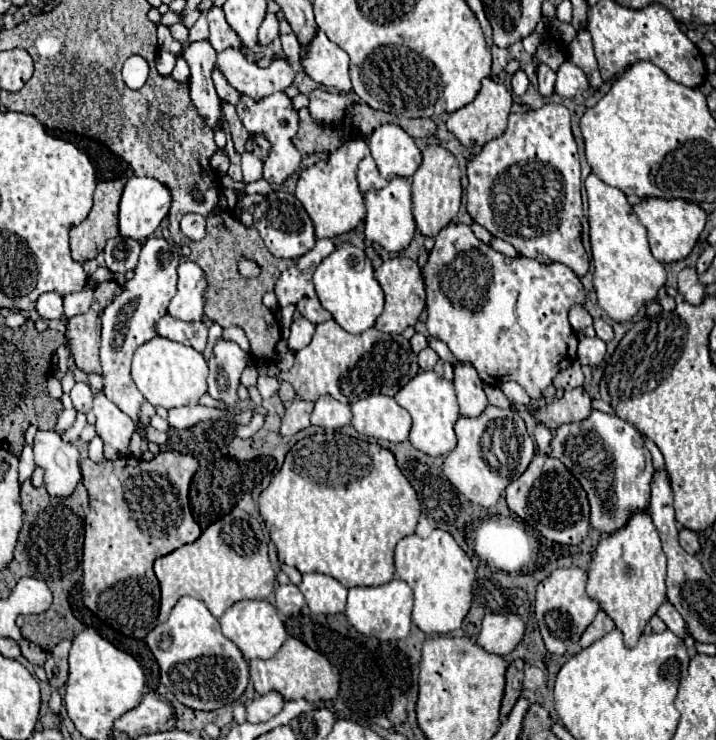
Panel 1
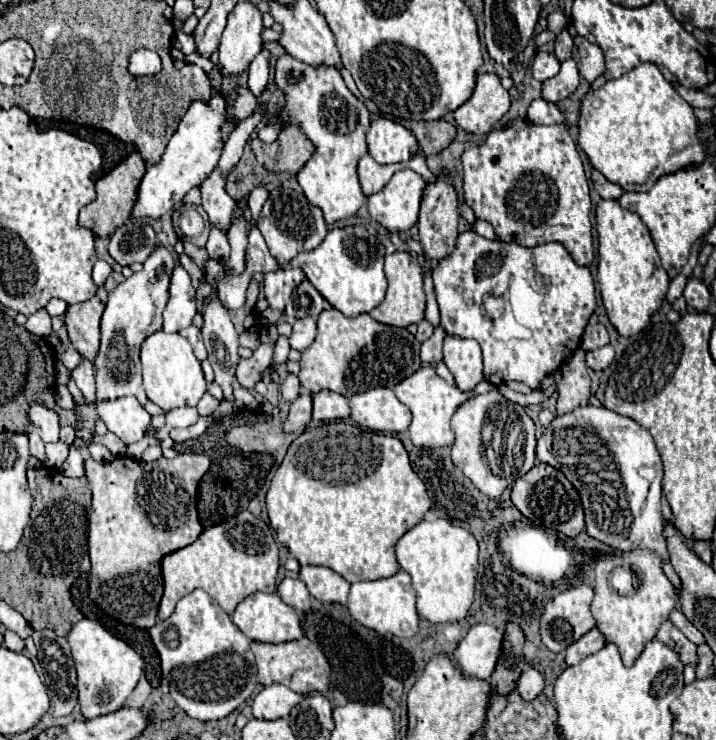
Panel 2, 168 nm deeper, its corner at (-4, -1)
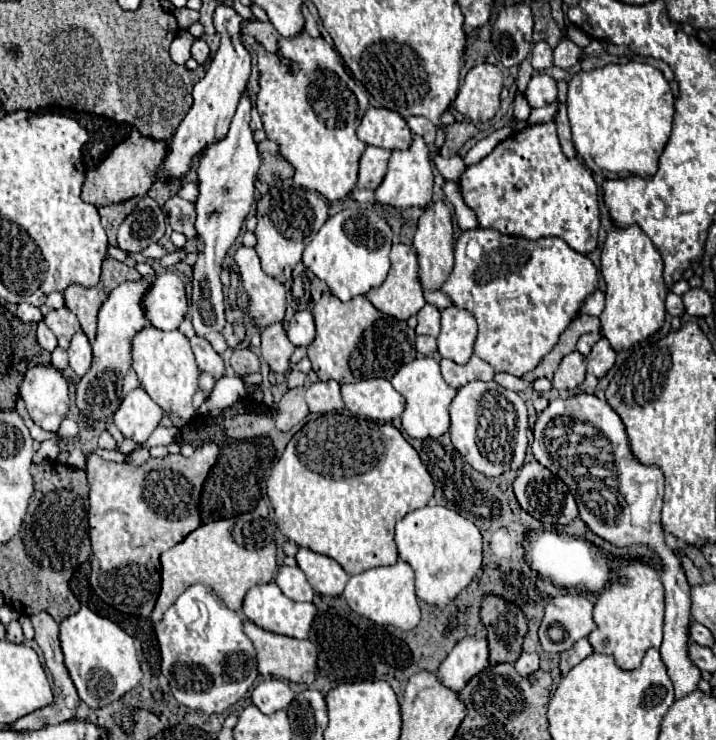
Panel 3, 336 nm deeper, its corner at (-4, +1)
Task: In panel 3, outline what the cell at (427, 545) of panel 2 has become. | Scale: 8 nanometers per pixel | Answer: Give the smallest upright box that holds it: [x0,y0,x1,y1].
[396,505,482,609]

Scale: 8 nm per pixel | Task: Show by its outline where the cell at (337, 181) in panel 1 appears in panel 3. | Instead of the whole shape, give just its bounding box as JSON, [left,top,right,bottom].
[256,31,368,201]

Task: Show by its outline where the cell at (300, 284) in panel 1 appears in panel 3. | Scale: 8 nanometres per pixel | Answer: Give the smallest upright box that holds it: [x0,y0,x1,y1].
[236,247,286,327]

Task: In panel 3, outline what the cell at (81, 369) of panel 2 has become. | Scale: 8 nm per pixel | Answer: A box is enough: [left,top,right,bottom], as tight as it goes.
[68,331,92,379]

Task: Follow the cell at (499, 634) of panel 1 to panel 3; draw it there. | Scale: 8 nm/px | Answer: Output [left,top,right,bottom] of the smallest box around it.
[438,635,488,691]

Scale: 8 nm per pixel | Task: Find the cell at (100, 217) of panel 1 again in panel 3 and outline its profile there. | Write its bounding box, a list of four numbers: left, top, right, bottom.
[82,129,168,209]

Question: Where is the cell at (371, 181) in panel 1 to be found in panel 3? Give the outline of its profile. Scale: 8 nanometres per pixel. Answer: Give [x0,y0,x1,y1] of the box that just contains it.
[358,145,390,191]

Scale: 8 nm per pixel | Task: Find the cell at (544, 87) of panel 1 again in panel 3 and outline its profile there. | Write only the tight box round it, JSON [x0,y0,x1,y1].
[532,41,554,71]

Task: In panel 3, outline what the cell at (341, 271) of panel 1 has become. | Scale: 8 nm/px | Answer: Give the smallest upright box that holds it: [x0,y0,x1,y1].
[302,205,392,301]

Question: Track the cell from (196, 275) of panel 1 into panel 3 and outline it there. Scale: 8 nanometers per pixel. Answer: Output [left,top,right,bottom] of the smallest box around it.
[142,271,188,331]

